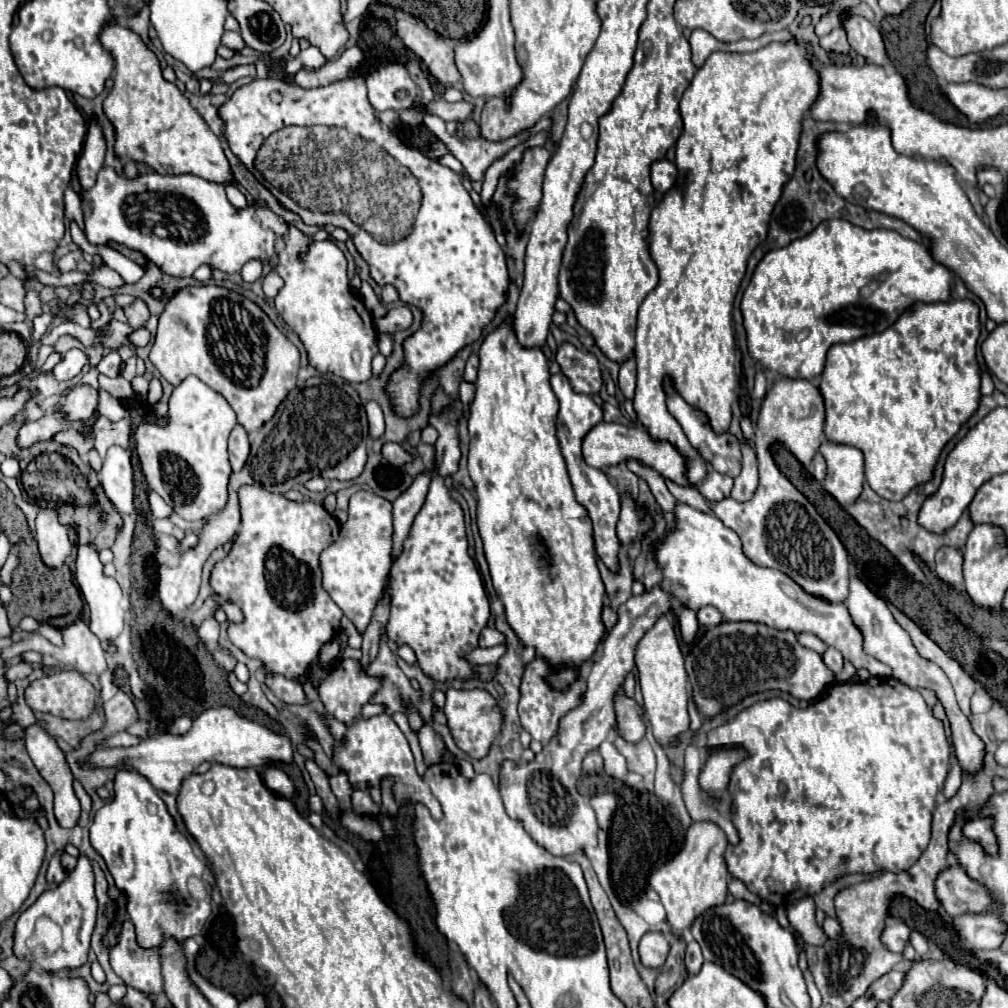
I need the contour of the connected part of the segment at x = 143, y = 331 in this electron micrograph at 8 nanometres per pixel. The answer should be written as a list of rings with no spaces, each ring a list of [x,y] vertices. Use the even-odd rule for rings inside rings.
[[[137,328],[137,330],[133,330],[131,334],[129,334],[129,340],[131,340],[131,344],[133,346],[147,346],[147,342],[149,342],[149,330],[147,328]]]

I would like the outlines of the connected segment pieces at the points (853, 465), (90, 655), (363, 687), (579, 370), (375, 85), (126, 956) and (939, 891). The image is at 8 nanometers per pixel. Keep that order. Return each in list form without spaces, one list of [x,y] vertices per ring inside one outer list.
[[[823,440],[819,452],[827,460],[827,476],[823,488],[843,506],[855,504],[863,492],[863,452],[853,446]]]
[[[81,619],[63,630],[63,640],[65,640],[63,646],[53,646],[53,644],[47,642],[45,638],[41,638],[41,636],[37,636],[37,634],[31,634],[31,636],[27,636],[27,638],[23,638],[23,640],[11,644],[9,648],[5,648],[5,650],[1,652],[1,658],[3,658],[3,660],[11,660],[11,658],[15,658],[15,656],[19,656],[19,654],[23,654],[23,652],[27,652],[27,650],[37,650],[37,652],[41,652],[41,654],[49,654],[49,656],[57,658],[57,662],[61,662],[61,664],[65,664],[65,666],[69,666],[69,668],[75,668],[75,670],[79,670],[81,674],[101,674],[101,672],[107,670],[107,662],[105,662],[105,654],[103,654],[103,648],[101,648],[99,638],[91,632],[89,626]]]
[[[341,660],[335,670],[317,688],[327,712],[349,726],[359,714],[361,706],[379,690],[379,678],[359,672],[357,660]]]
[[[563,344],[557,352],[557,362],[563,374],[569,378],[571,386],[579,394],[597,394],[603,386],[599,360],[595,354],[577,350],[571,344]]]
[[[388,62],[372,70],[367,80],[369,102],[375,110],[405,110],[419,96],[419,88],[409,76],[407,68]]]
[[[129,920],[121,924],[121,932],[117,936],[117,944],[109,950],[111,968],[127,986],[133,986],[139,992],[159,994],[163,990],[161,962],[151,952],[143,952],[139,944],[135,944],[135,928]]]
[[[949,866],[935,880],[935,896],[949,916],[967,912],[991,912],[995,902],[981,884],[975,884],[961,866]]]

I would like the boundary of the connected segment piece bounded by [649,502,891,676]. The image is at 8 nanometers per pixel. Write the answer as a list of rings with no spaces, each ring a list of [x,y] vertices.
[[[683,502],[675,504],[673,516],[675,528],[657,538],[649,554],[663,572],[659,582],[661,590],[671,594],[681,606],[693,612],[703,606],[715,606],[729,622],[759,622],[777,630],[793,630],[795,634],[811,632],[827,646],[837,648],[855,668],[867,668],[873,676],[891,676],[885,664],[879,664],[879,660],[863,652],[863,638],[845,604],[827,604],[803,592],[803,588],[783,572],[751,564],[751,560],[743,556],[739,536],[717,516],[703,514]]]

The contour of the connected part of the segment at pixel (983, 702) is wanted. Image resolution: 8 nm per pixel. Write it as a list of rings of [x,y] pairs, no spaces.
[[[979,686],[977,692],[975,692],[973,698],[971,698],[971,712],[973,712],[973,714],[977,714],[977,712],[987,712],[987,710],[991,708],[991,704],[993,704],[993,698],[985,692],[983,686]]]

